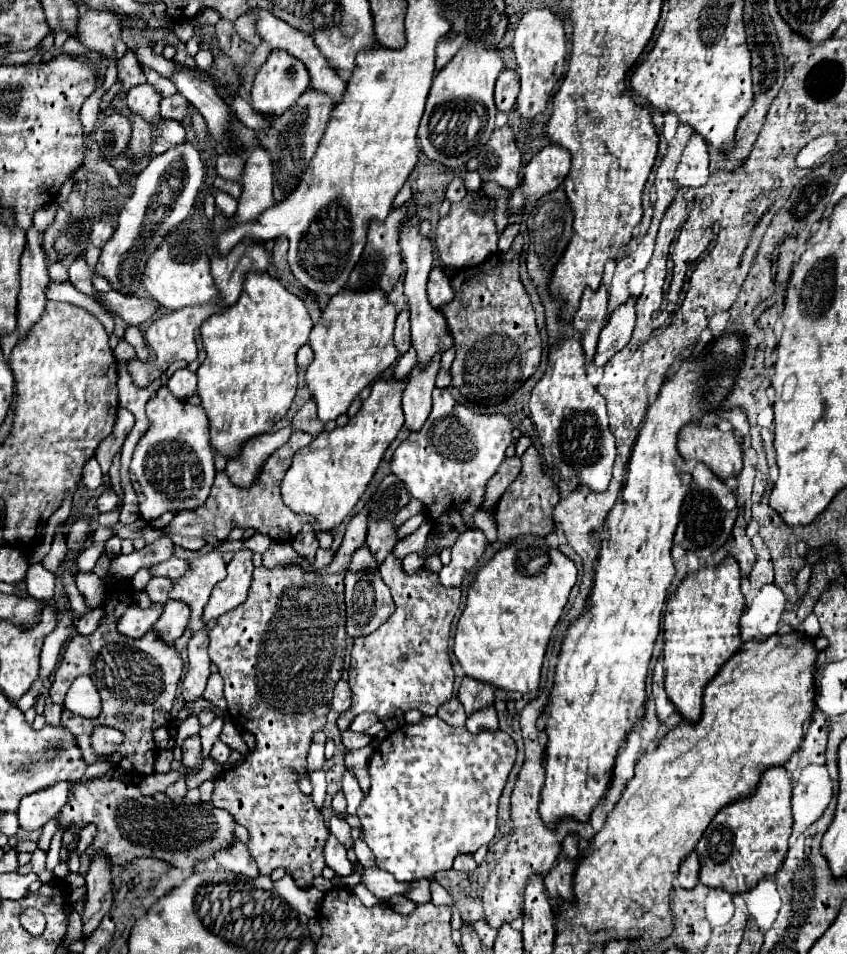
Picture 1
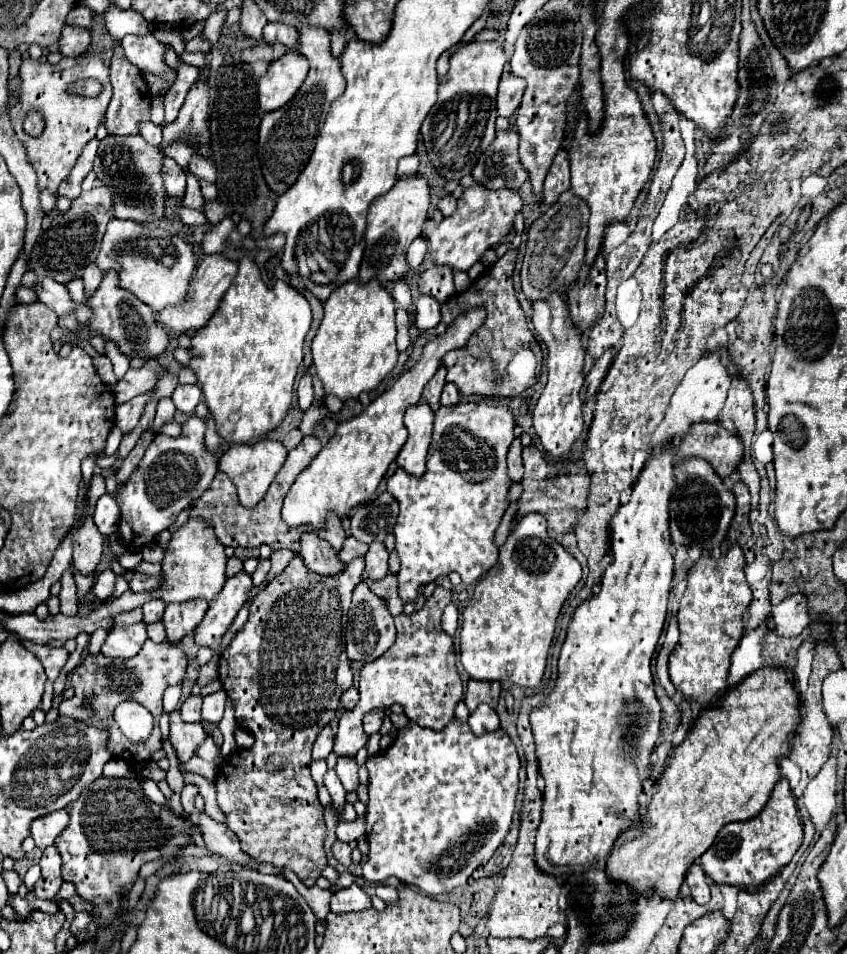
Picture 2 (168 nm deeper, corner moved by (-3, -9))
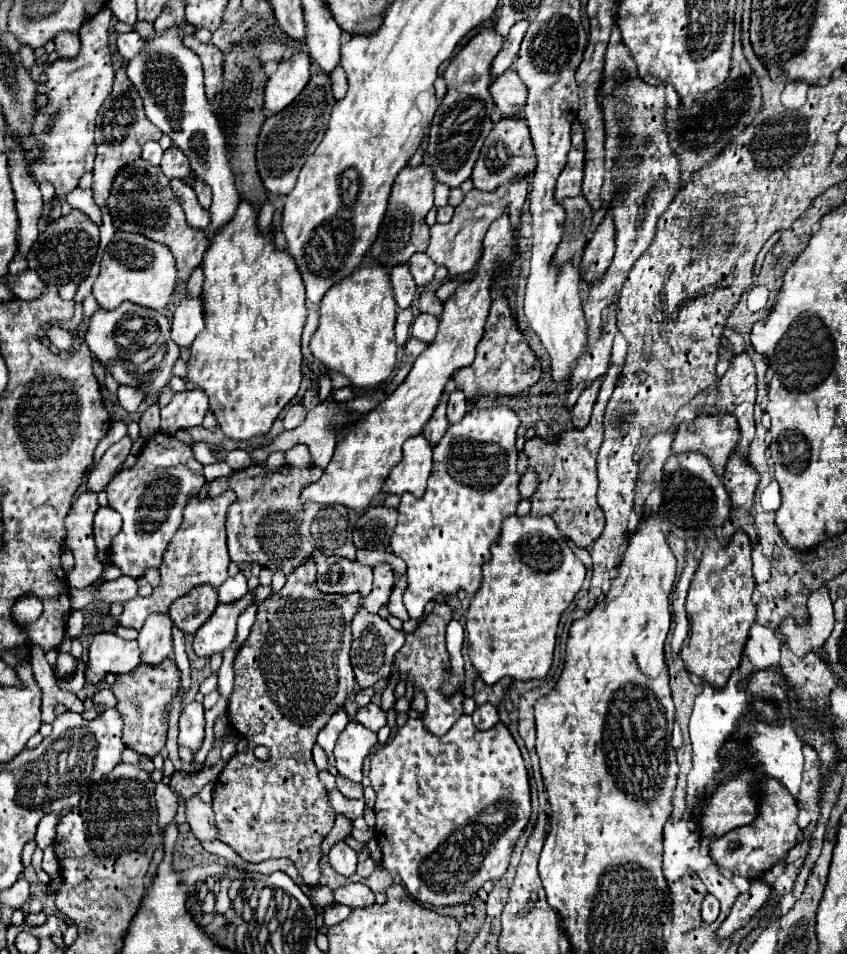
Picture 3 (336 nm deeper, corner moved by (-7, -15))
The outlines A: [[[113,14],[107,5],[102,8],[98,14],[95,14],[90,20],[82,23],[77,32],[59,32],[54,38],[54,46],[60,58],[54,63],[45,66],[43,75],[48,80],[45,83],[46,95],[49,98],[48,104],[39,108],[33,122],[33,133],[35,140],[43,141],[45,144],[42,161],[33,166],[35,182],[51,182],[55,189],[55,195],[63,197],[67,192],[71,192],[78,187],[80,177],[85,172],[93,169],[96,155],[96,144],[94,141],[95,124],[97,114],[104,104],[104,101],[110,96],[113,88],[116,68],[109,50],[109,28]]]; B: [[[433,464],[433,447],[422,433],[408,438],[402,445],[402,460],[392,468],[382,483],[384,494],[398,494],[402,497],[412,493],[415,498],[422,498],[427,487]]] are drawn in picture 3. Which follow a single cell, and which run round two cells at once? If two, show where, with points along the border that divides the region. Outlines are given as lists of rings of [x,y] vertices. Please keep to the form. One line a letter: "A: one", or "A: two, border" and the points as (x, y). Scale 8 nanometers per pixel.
A: two, border (77, 32), (80, 44), (78, 50), (71, 57), (60, 58)
B: one

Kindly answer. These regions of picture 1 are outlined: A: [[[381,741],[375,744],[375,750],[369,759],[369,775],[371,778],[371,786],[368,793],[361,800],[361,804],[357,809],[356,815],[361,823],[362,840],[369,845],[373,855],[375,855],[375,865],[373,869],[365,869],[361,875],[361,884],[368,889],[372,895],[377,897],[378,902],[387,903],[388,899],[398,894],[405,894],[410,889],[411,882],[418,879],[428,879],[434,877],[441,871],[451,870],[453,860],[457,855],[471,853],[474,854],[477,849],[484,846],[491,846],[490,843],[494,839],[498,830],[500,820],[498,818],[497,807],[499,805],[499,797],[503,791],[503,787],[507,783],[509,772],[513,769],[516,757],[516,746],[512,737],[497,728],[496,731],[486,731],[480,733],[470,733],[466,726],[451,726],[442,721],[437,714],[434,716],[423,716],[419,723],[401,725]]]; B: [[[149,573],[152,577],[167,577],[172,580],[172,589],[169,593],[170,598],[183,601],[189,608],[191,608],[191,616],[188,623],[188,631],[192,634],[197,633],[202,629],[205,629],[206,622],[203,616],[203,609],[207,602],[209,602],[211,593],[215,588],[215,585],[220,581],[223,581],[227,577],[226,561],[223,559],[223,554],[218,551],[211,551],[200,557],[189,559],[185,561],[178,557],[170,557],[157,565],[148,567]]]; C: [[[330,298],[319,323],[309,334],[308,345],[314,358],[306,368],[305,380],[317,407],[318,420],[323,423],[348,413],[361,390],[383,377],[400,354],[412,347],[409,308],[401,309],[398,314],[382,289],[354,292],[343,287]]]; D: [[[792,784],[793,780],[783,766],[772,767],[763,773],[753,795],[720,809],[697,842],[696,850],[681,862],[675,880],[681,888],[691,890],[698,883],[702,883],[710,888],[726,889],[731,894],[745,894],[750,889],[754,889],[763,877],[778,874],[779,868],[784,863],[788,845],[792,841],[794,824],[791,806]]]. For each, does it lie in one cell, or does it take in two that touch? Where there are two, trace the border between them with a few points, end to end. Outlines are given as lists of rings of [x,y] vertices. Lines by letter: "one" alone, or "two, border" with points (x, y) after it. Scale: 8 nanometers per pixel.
A: two, border (376, 867), (387, 870), (402, 882), (410, 883)
B: two, border (188, 561), (187, 570), (184, 574), (172, 580)
C: two, border (397, 313), (393, 329), (393, 344), (399, 354)
D: two, border (696, 850), (695, 852), (699, 857), (698, 879), (700, 882)

